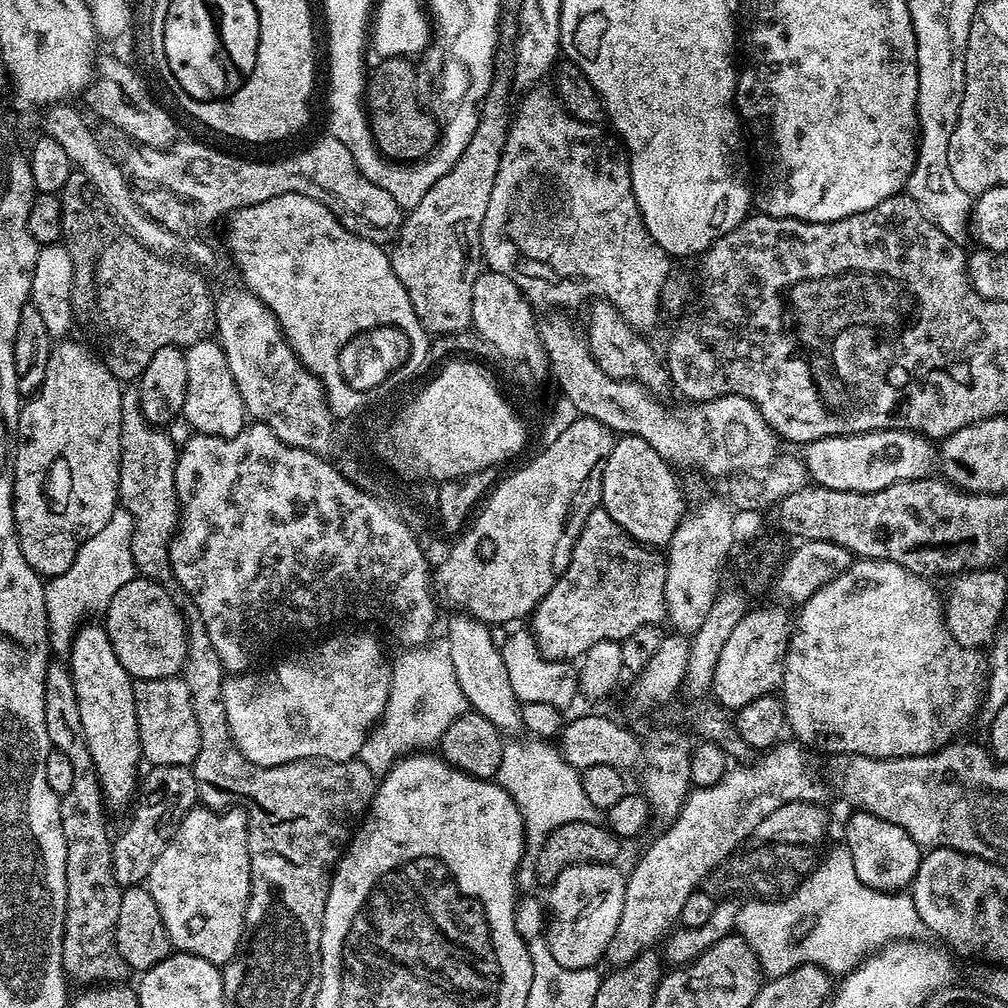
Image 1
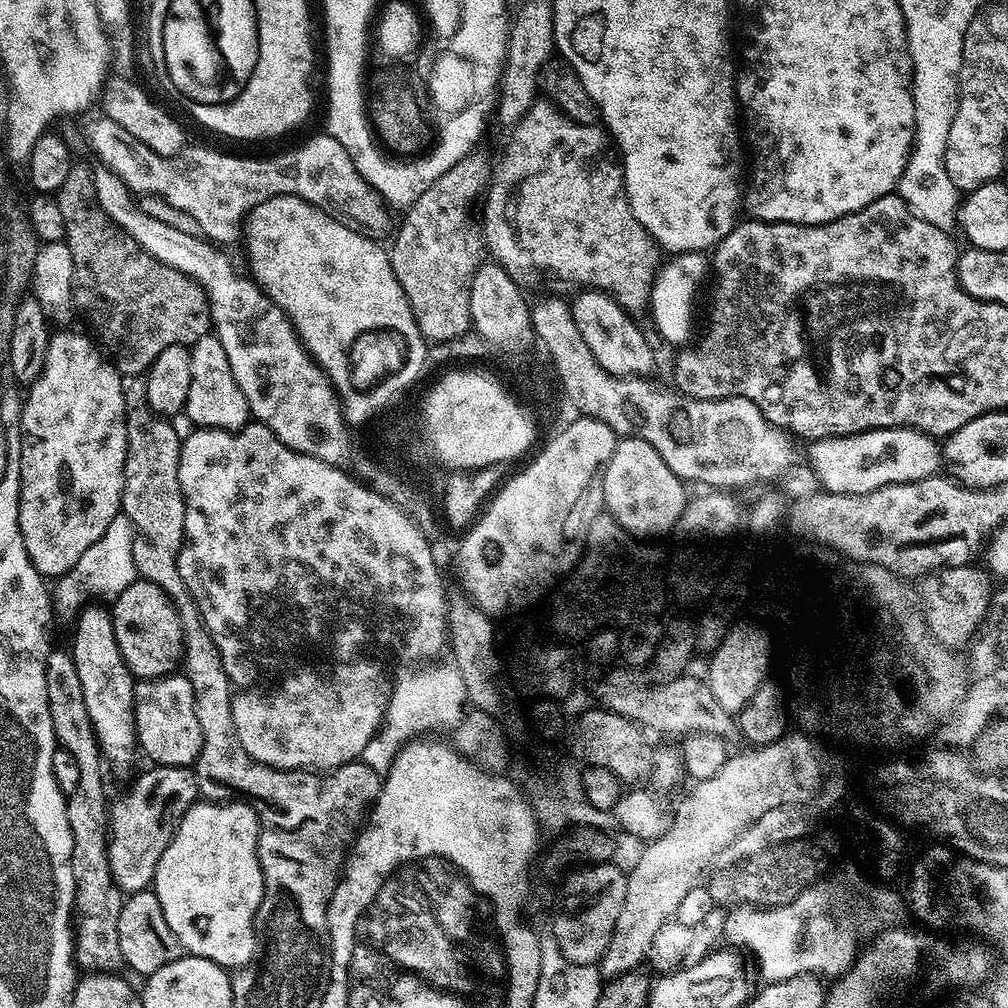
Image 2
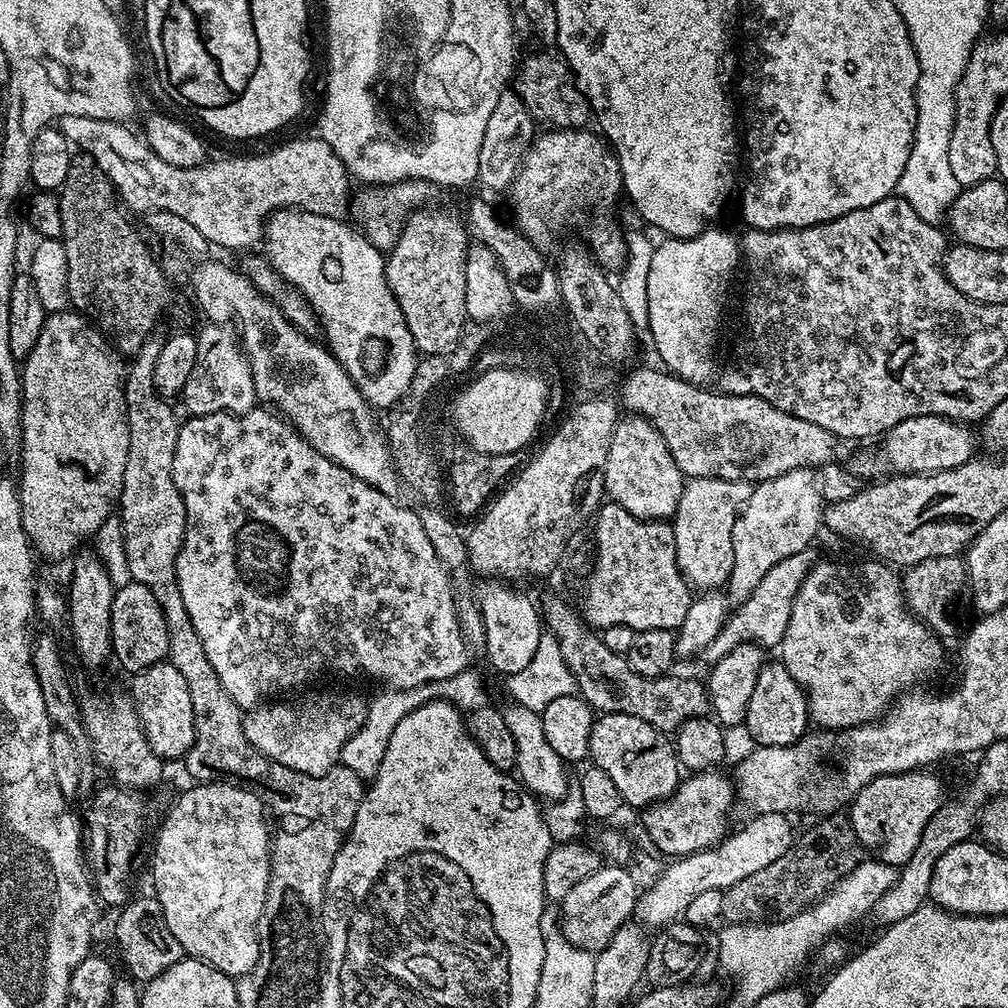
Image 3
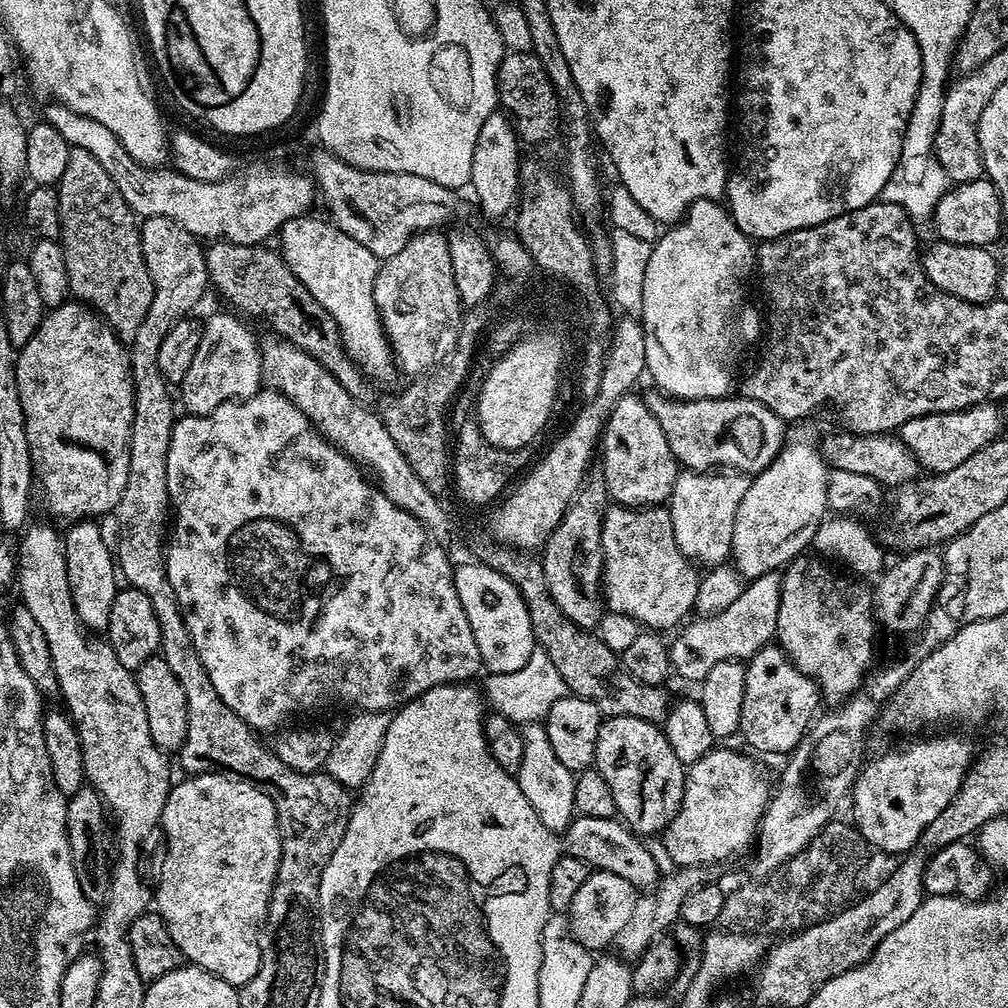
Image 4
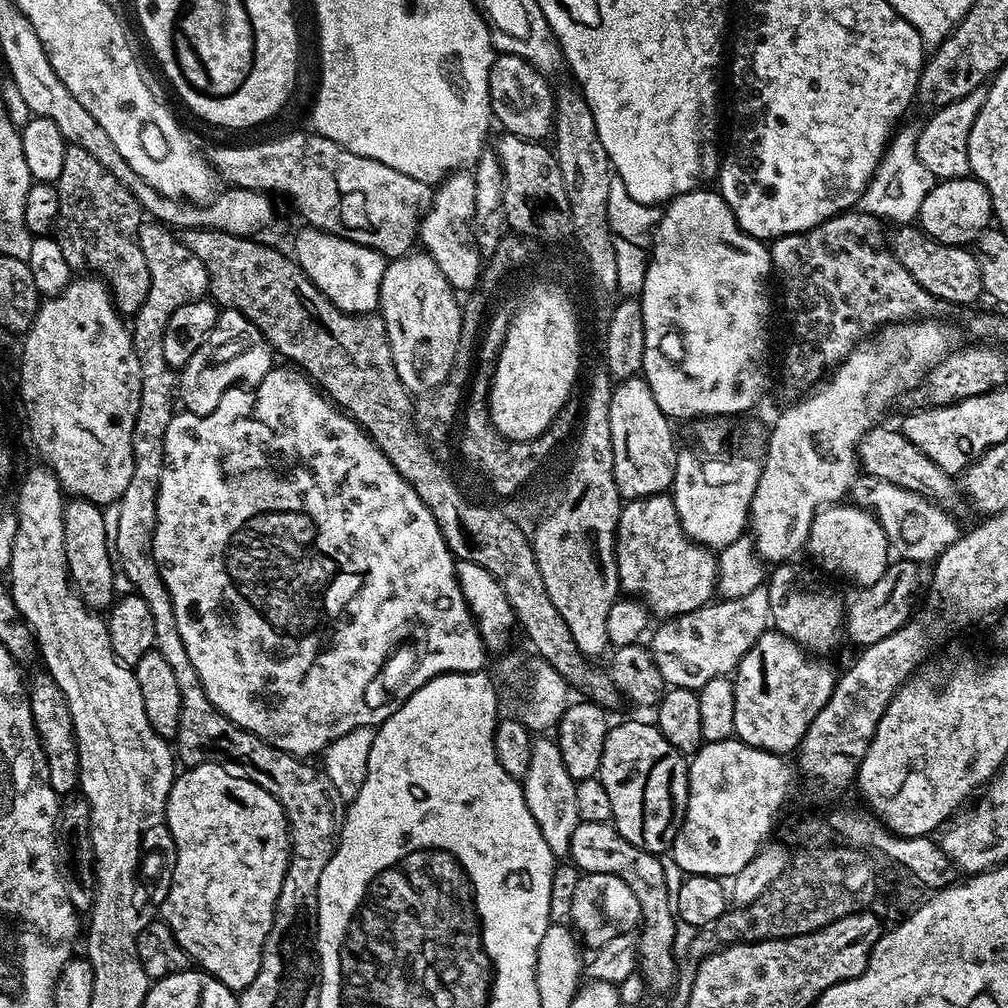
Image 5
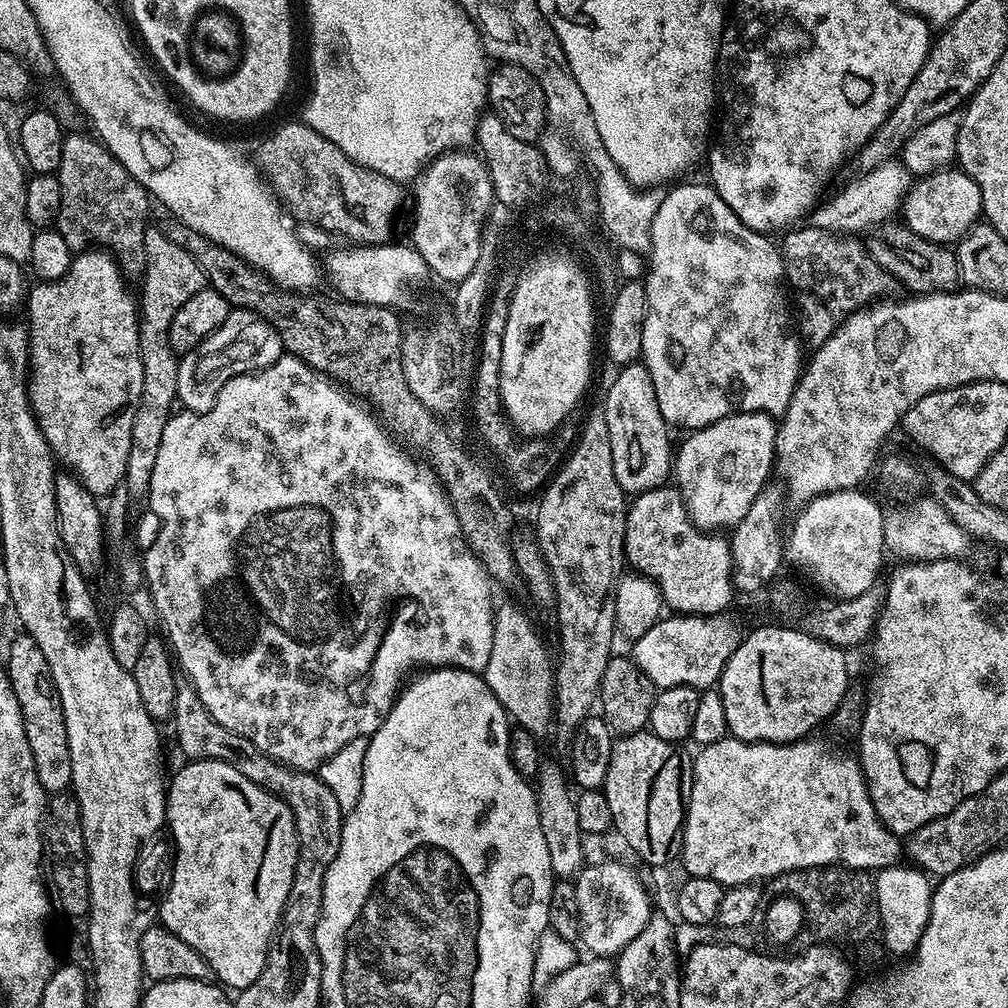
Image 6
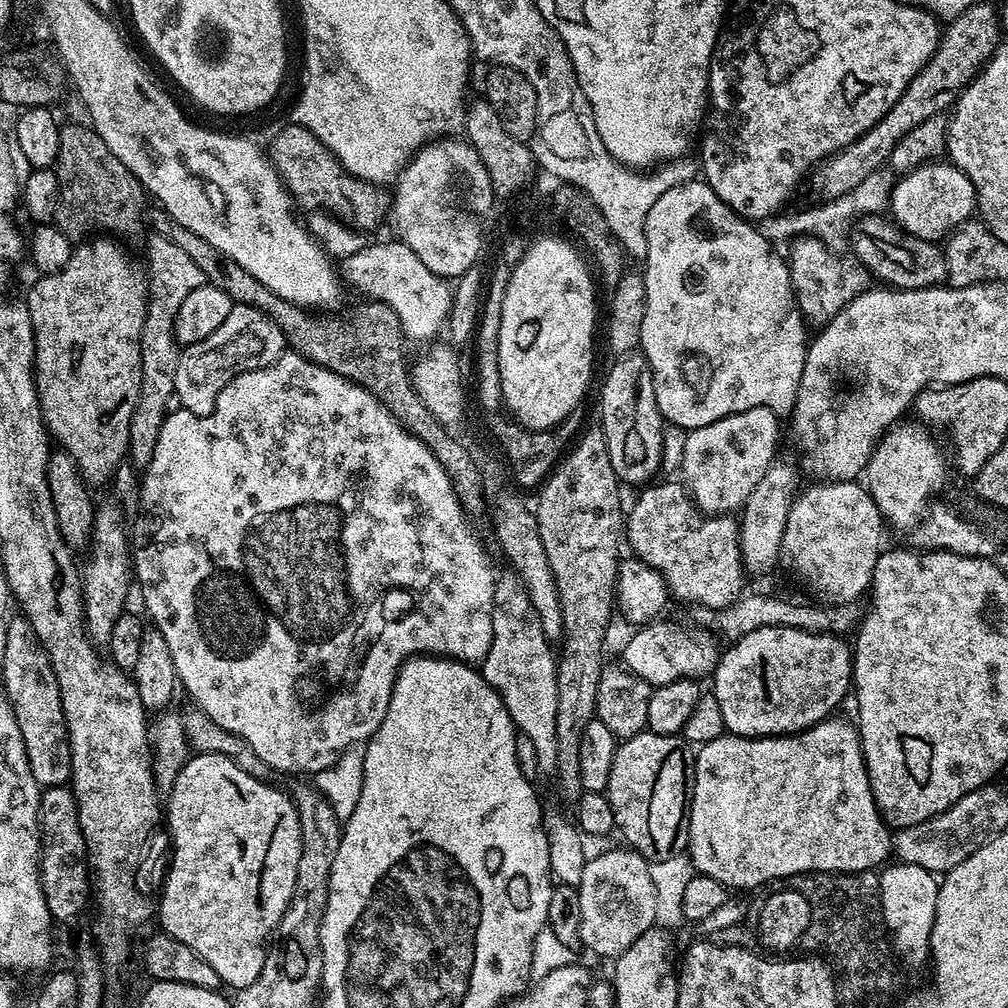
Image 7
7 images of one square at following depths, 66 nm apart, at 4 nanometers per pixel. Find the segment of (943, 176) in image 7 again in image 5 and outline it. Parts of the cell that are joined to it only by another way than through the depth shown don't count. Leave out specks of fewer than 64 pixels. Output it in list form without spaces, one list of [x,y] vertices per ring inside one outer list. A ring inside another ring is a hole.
[[[942,180],[933,183],[931,190],[922,198],[918,227],[939,244],[972,246],[989,231],[993,220],[992,199],[980,180]]]

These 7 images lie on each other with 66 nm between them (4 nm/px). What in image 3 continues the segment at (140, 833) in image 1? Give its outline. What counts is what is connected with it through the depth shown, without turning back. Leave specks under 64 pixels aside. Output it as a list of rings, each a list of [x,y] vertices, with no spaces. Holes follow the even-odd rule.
[[[112,788],[91,793],[92,801],[84,816],[82,812],[82,828],[86,833],[86,868],[90,873],[97,901],[101,905],[109,904],[116,910],[130,899],[128,879],[132,876],[132,863],[136,860],[136,823],[147,814],[148,804],[139,800],[135,791]]]

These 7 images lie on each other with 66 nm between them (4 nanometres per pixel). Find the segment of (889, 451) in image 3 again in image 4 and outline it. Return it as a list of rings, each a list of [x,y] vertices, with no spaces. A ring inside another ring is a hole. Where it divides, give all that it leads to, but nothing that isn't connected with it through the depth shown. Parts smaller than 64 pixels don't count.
[[[995,403],[975,404],[962,412],[931,412],[929,416],[915,416],[898,429],[900,441],[914,454],[921,469],[932,474],[954,470],[966,458],[973,456],[1000,432],[1000,412]]]

